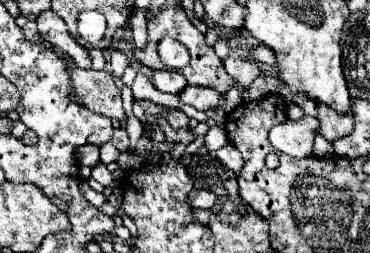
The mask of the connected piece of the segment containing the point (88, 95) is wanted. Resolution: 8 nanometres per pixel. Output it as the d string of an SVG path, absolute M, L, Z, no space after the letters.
M68 67L70 77L74 81L74 93L82 103L94 113L102 113L110 119L118 119L120 123L128 121L128 115L122 109L120 89L116 87L112 75L108 71L94 69L78 69Z

